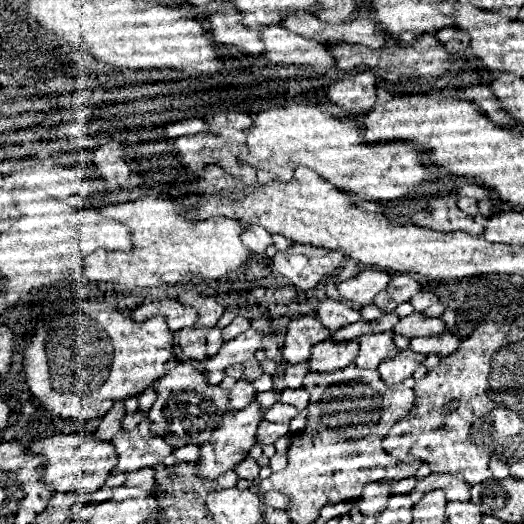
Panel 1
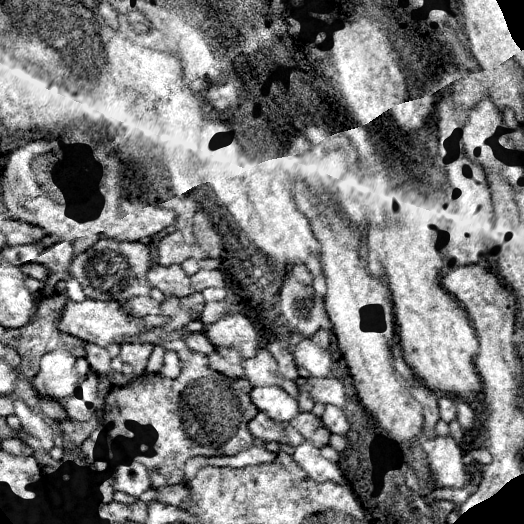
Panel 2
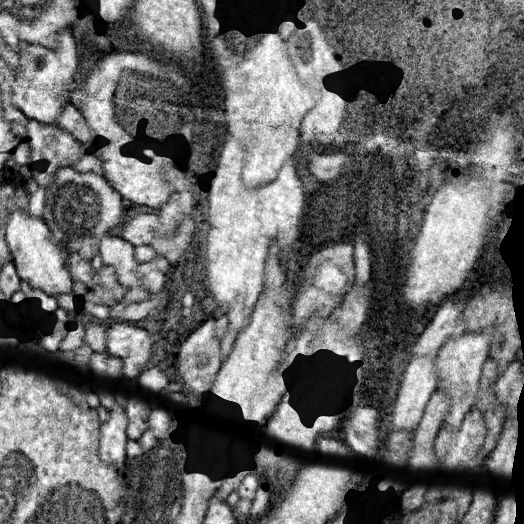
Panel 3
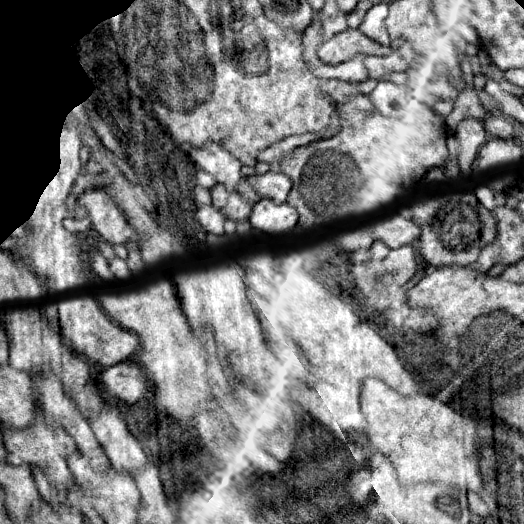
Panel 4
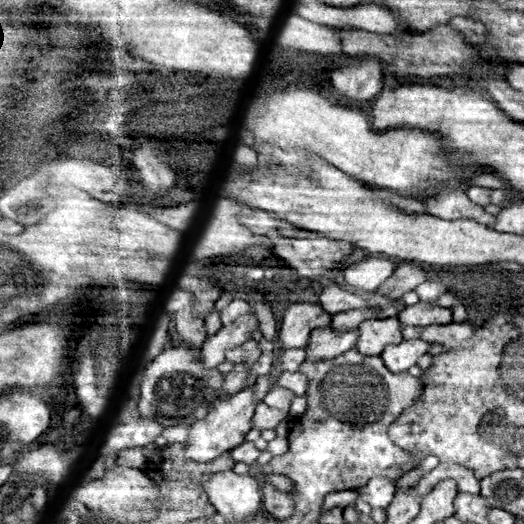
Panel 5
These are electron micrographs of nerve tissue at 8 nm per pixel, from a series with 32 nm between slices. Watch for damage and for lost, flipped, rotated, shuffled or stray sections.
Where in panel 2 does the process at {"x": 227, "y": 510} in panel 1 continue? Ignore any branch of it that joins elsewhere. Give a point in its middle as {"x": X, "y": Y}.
{"x": 55, "y": 381}

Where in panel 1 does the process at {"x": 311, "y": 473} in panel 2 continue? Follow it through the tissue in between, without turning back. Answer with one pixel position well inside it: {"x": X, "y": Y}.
{"x": 444, "y": 345}

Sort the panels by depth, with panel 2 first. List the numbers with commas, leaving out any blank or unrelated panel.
2, 4, 3, 5, 1

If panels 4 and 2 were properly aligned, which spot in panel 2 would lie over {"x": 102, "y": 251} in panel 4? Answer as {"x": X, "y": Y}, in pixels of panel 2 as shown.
{"x": 459, "y": 428}

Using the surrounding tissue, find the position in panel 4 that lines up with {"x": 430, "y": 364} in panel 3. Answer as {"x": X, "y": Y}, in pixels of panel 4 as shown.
{"x": 133, "y": 476}

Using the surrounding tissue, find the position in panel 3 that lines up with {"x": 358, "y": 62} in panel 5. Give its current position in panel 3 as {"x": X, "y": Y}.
{"x": 383, "y": 440}

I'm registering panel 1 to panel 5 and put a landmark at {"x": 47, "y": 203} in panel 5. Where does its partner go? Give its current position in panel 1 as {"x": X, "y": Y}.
{"x": 20, "y": 211}

